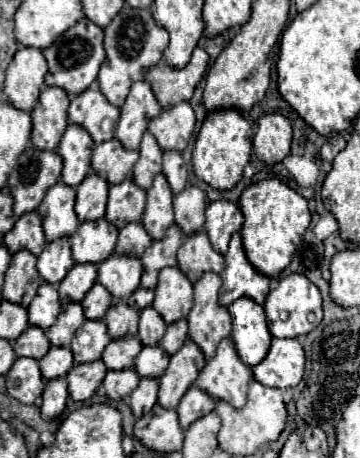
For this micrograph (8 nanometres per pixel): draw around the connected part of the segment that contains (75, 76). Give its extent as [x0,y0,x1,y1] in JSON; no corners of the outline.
[44,17,106,95]

